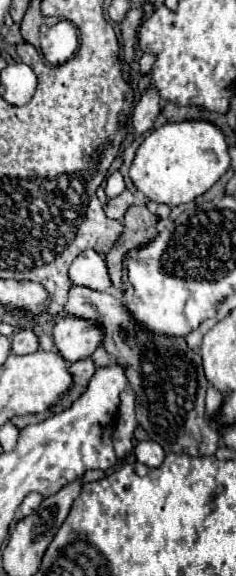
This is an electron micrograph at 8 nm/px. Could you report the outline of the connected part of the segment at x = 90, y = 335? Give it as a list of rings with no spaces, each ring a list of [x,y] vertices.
[[[64,316],[54,324],[52,338],[58,354],[72,364],[92,356],[100,342],[100,328],[92,326],[92,322],[84,322],[82,318]]]

